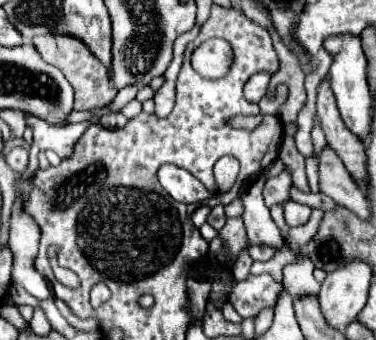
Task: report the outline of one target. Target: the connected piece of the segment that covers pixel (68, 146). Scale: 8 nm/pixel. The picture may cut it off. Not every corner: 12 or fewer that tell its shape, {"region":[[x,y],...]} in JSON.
{"region":[[25,113],[33,129],[27,169],[30,178],[38,169],[39,151],[53,149],[61,159],[91,125],[81,121],[57,127],[41,117]]}

